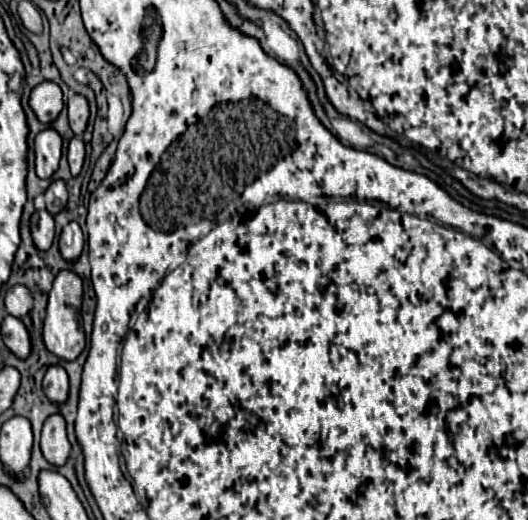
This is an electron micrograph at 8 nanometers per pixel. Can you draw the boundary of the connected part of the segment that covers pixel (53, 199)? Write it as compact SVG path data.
M53 181L49 189L45 191L45 201L47 201L47 211L51 215L61 213L69 201L69 191L67 191L65 181Z

